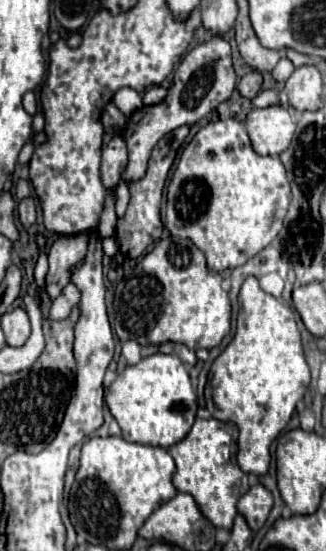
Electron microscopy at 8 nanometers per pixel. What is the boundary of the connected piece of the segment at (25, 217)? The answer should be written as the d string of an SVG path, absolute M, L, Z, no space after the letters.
M31 197L19 201L19 219L23 227L31 227L35 223L35 203Z

